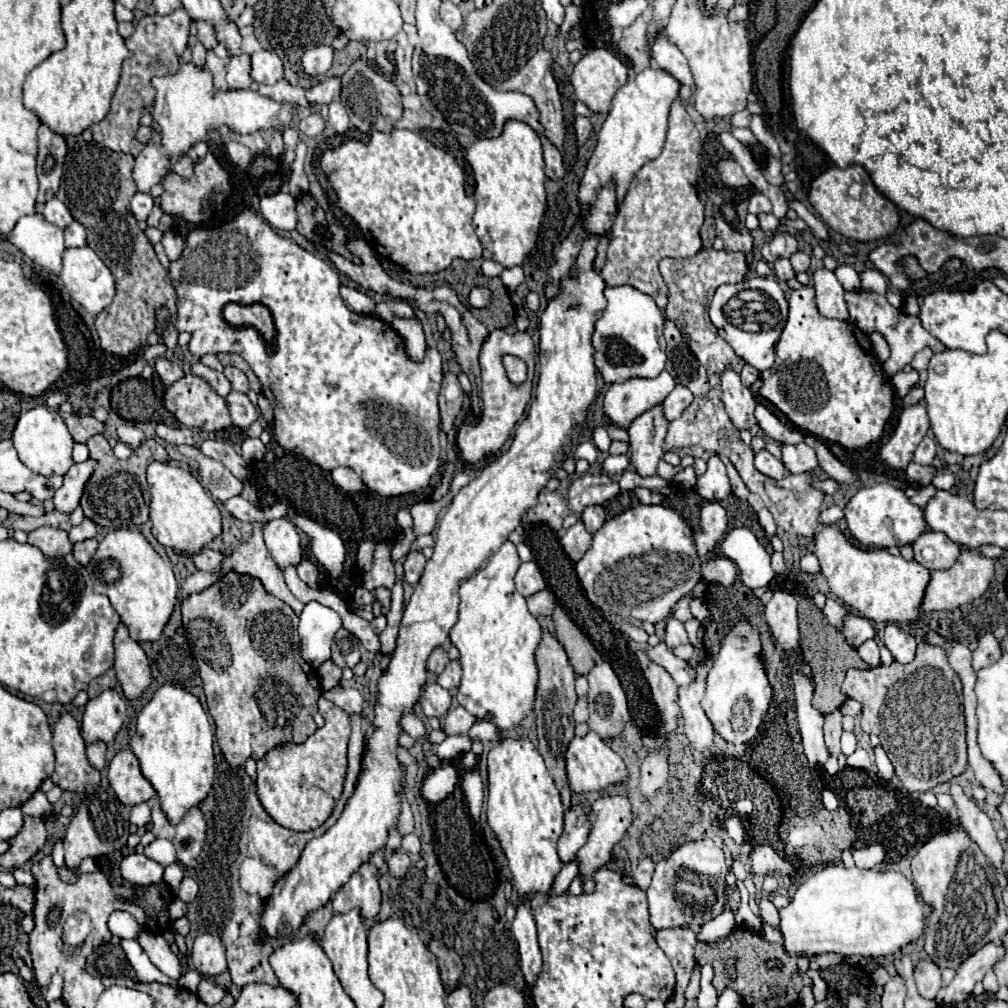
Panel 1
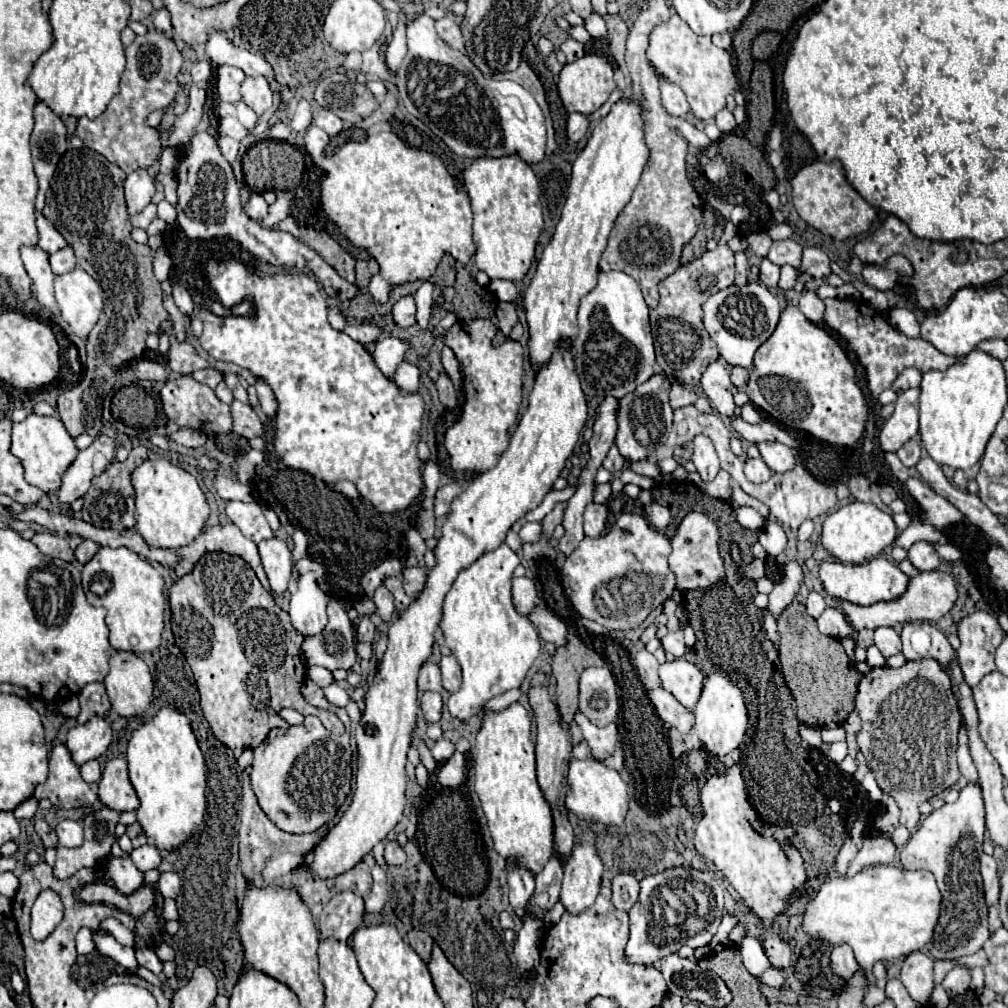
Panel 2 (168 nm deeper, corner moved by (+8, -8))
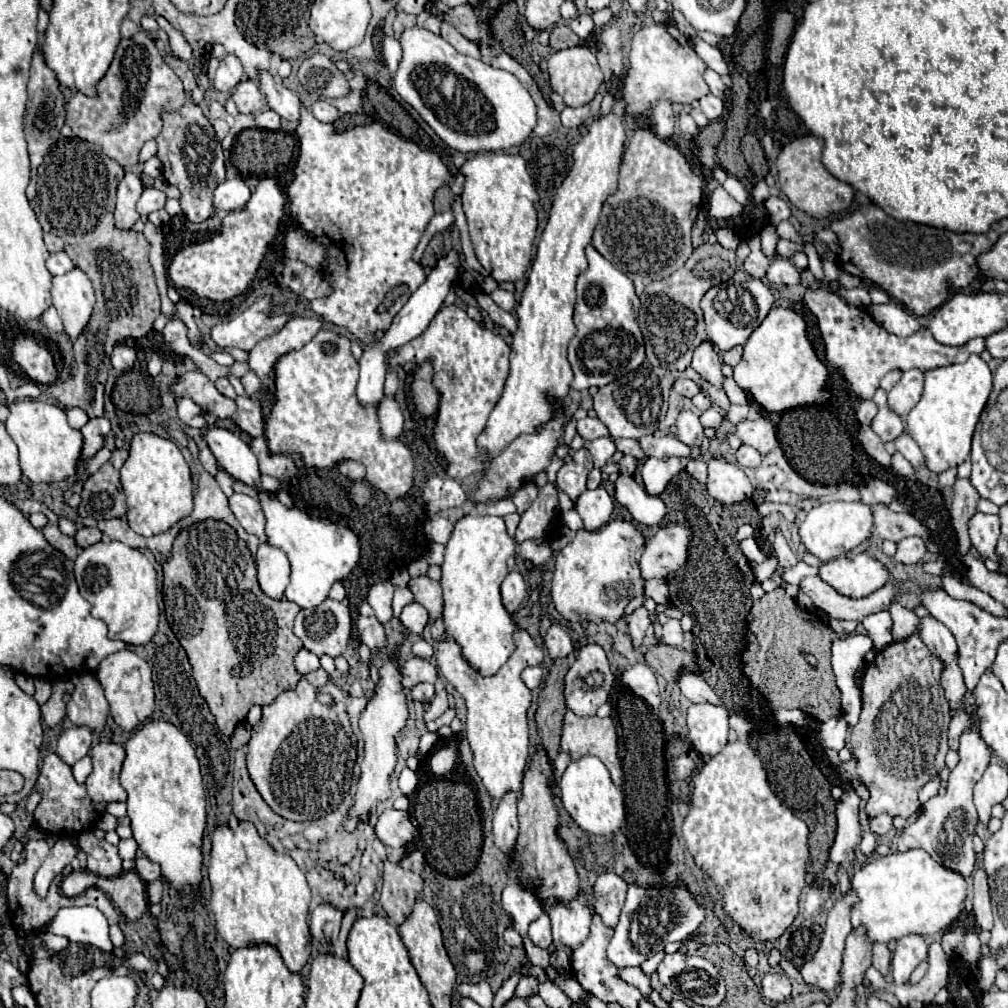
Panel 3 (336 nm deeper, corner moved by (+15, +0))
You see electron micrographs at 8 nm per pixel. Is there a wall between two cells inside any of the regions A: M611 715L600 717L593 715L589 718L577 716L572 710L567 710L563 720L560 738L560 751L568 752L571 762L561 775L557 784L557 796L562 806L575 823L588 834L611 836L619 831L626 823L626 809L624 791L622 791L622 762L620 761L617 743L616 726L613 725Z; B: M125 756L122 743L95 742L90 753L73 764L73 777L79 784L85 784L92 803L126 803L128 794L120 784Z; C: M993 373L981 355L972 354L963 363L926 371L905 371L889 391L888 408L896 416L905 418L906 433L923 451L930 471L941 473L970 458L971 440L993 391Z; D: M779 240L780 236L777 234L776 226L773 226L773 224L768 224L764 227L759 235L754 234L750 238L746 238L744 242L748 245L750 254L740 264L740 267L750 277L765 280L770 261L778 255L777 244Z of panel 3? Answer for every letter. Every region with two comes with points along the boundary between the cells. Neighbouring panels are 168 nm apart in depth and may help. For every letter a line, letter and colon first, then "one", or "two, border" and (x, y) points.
A: two, border (571, 760), (586, 754), (594, 755), (605, 766), (612, 781), (620, 788)
B: two, border (89, 753), (91, 770), (84, 783)
C: two, border (924, 371), (921, 395), (905, 418)
D: two, border (759, 234), (760, 248), (770, 260)

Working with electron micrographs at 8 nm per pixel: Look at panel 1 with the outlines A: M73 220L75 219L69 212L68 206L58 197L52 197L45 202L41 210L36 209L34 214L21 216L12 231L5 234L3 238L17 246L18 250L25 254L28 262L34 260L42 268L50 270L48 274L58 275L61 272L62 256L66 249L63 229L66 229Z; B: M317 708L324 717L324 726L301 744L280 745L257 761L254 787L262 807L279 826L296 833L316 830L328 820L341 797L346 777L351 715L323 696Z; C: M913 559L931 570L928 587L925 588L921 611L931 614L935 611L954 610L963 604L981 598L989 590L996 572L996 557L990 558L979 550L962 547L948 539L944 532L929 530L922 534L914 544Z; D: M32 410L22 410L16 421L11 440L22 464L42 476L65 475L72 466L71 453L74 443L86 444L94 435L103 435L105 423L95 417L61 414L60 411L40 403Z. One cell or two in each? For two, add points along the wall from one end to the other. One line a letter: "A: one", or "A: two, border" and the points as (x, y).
A: two, border (41, 210), (40, 212), (49, 222), (62, 229)
B: one
C: two, border (962, 547), (952, 565), (944, 569), (934, 569), (931, 571)
D: two, border (62, 414), (63, 422), (75, 442)

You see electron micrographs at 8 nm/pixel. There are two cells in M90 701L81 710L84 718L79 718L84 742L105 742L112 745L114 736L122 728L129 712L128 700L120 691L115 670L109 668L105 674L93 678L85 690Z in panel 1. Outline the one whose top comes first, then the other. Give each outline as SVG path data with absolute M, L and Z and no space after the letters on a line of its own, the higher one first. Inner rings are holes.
M109 668L105 674L101 674L97 678L93 678L85 692L88 693L88 696L92 699L96 698L96 696L100 695L104 690L110 688L119 688L118 679L113 668Z
M110 688L87 703L81 710L84 718L79 718L84 742L90 744L101 741L112 745L114 736L122 728L126 710L129 712L127 698L120 688Z

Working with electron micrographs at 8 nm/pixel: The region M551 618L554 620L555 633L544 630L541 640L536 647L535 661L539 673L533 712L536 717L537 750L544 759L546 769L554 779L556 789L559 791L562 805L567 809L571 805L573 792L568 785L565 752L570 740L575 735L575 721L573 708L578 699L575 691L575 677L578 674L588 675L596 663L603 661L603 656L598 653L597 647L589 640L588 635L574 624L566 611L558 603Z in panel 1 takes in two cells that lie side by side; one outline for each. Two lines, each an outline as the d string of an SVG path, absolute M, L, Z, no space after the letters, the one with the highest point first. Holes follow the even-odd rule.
M555 603L551 618L556 627L557 640L564 646L564 651L568 653L575 674L588 675L596 663L603 661L603 656L598 653L597 647L589 640L588 635L574 624L574 621L558 603Z
M544 630L541 640L536 647L535 661L539 673L533 712L536 717L537 750L544 759L546 769L554 779L556 789L559 791L562 805L567 809L571 805L571 794L573 792L568 785L565 752L570 740L575 735L575 721L573 719L573 708L578 699L575 691L575 671L570 664L568 653L564 646L557 640L556 634L550 630Z

